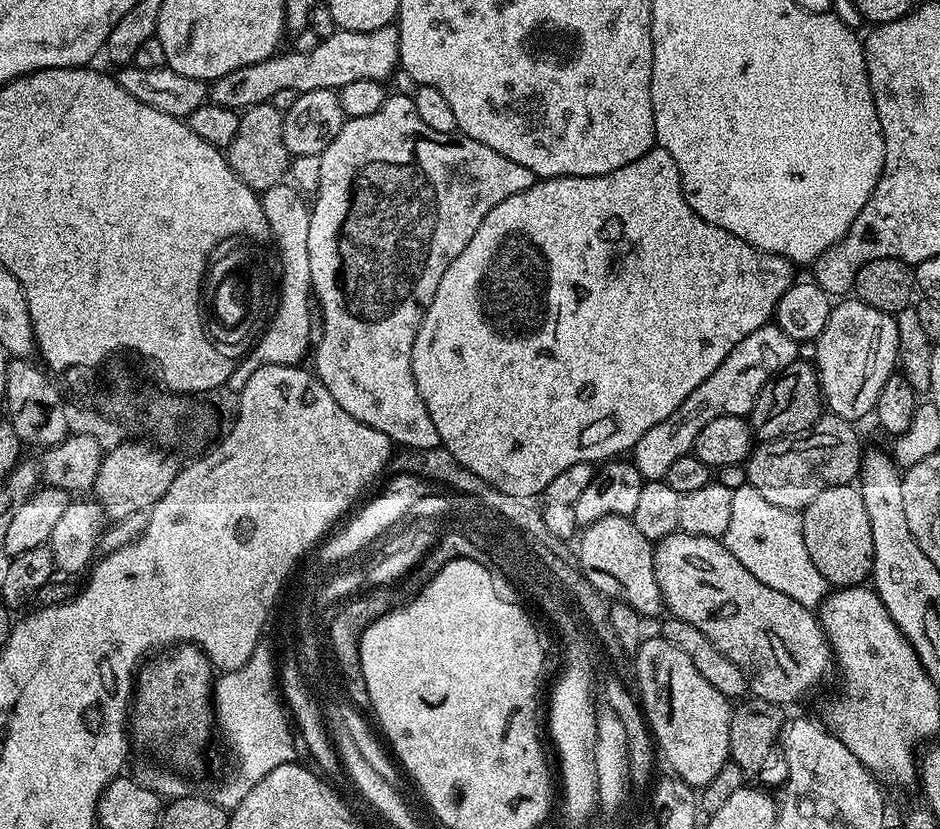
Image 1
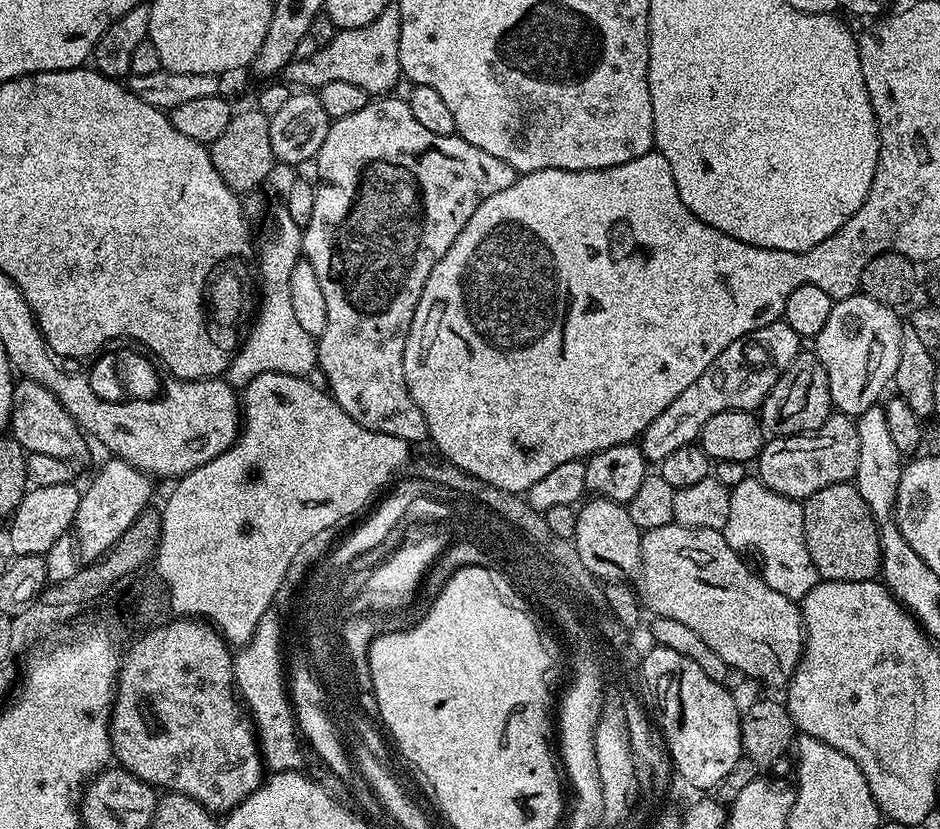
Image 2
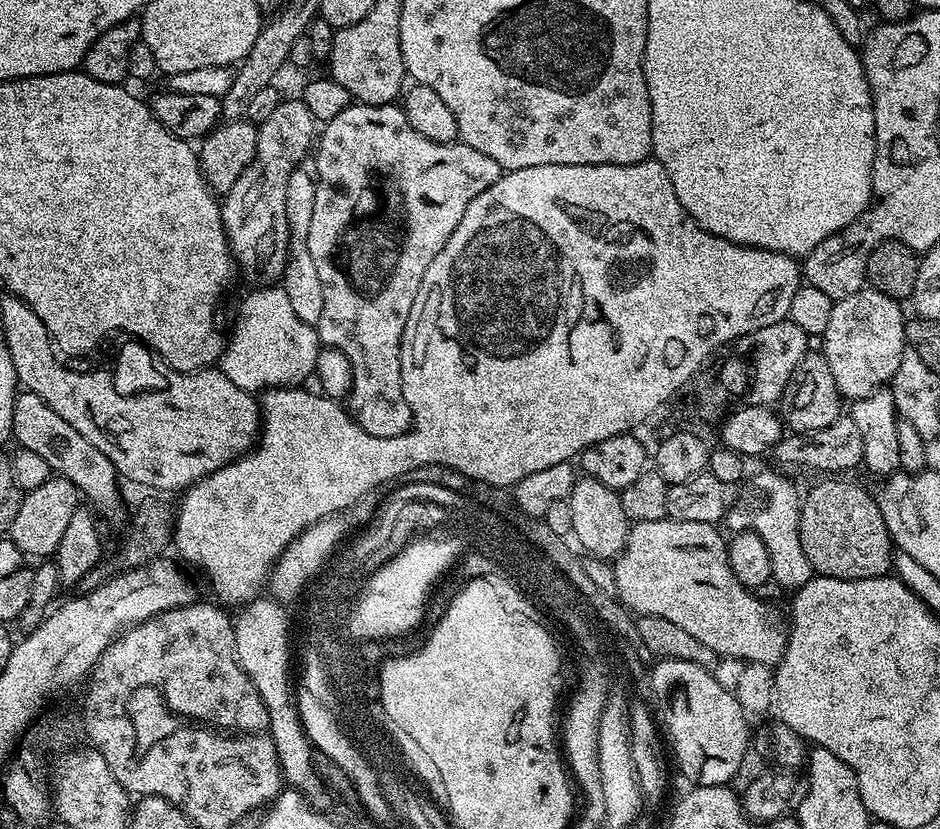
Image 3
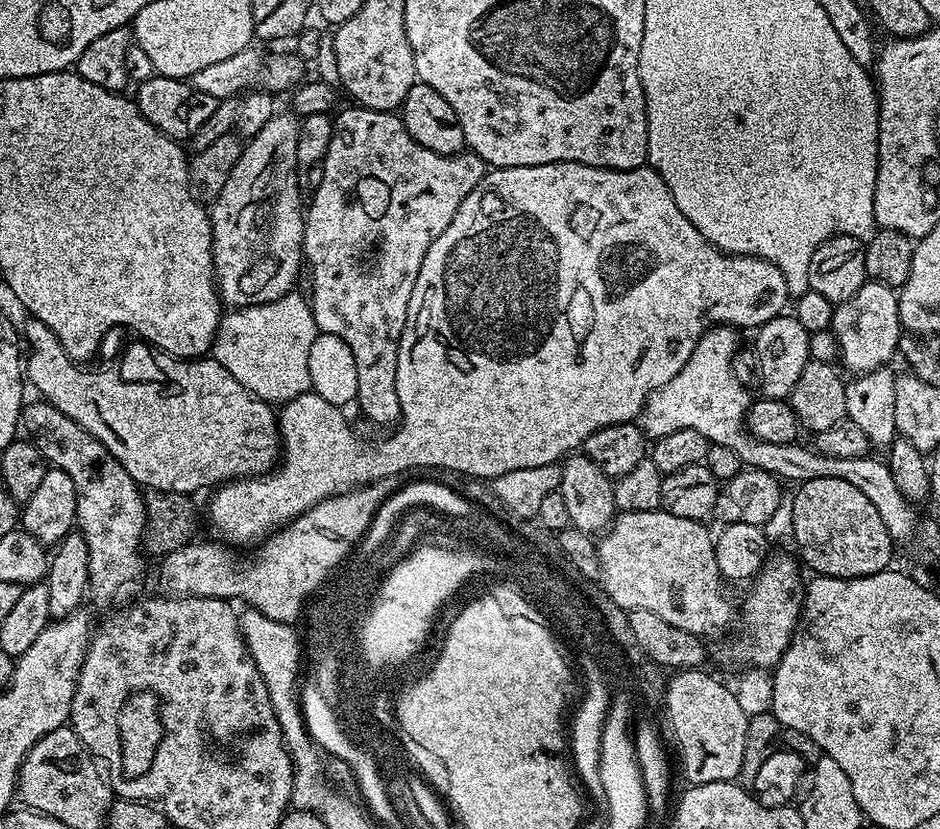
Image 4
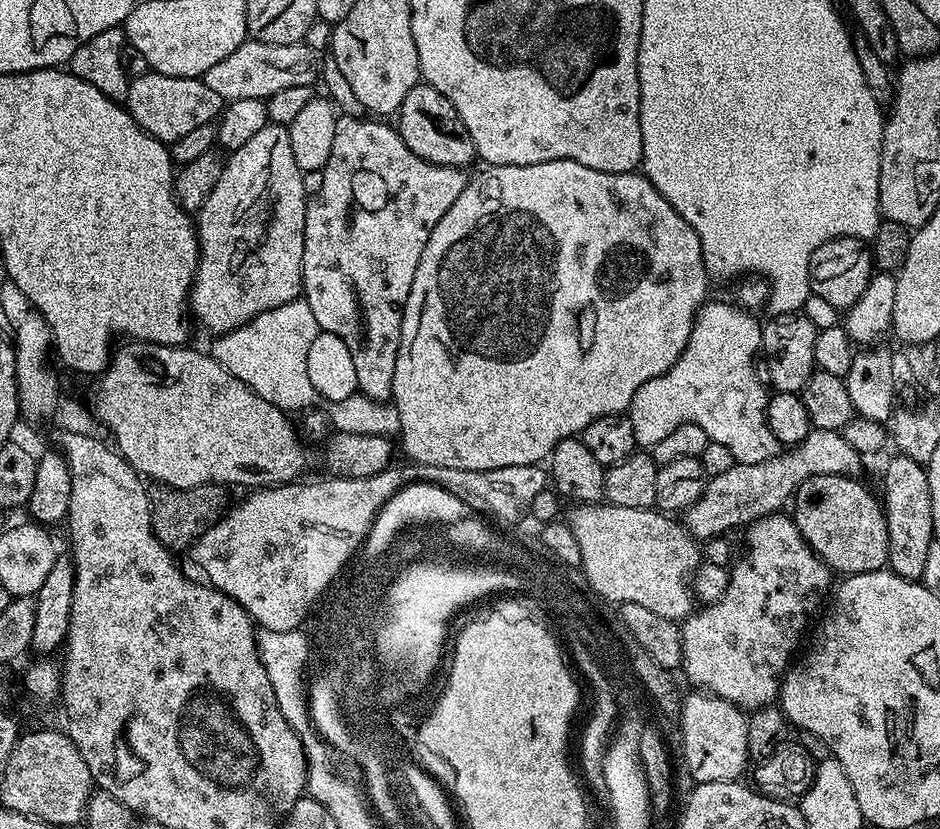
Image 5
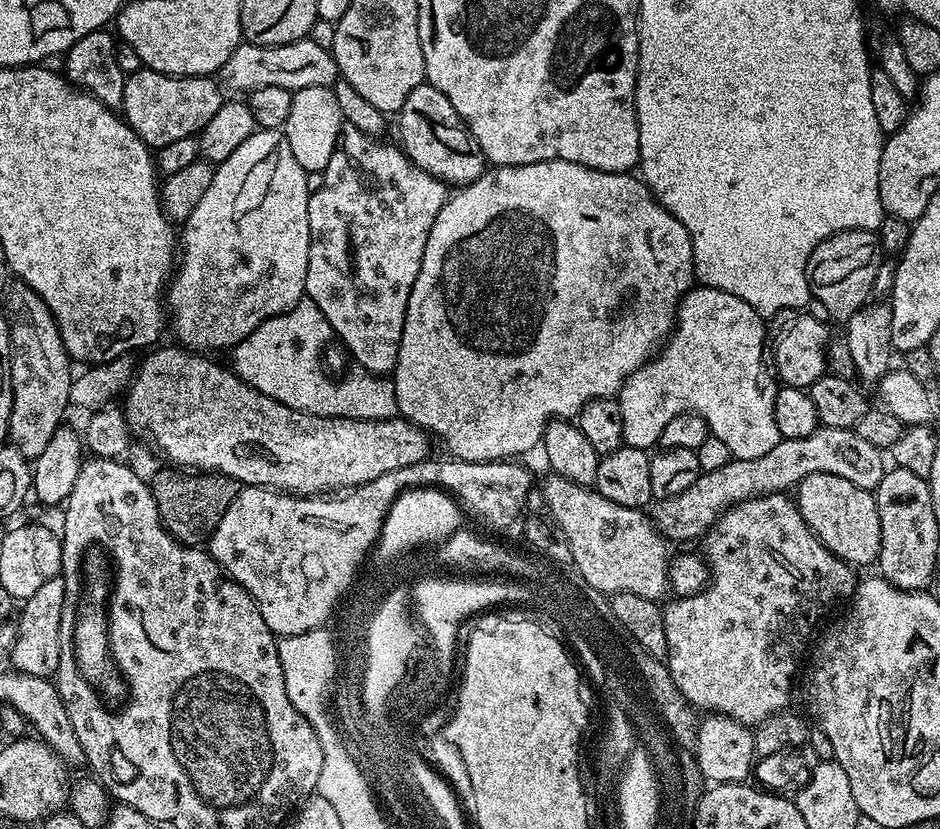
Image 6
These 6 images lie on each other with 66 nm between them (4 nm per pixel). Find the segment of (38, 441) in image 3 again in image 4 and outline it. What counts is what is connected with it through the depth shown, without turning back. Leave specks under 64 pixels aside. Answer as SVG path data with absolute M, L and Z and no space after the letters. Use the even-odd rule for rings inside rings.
M25 403L22 409L22 428L27 439L36 445L45 461L61 468L74 482L76 491L76 522L90 550L88 592L96 600L112 600L120 584L132 584L144 572L142 541L144 539L144 492L130 474L78 422L66 418L53 404Z

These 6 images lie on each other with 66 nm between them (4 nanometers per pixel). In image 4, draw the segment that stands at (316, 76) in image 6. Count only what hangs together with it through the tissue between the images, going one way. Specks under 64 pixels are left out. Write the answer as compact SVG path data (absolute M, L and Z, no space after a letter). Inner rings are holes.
M249 46L238 50L238 54L233 54L222 62L213 62L203 70L198 70L198 74L190 77L190 83L194 90L202 90L202 94L210 94L210 98L214 98L217 102L239 97L249 90L281 94L280 92L287 93L295 89L305 79L304 68L306 62L296 55L295 51L268 52L263 56L256 46Z

